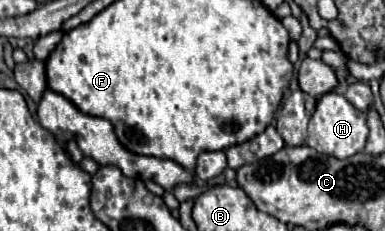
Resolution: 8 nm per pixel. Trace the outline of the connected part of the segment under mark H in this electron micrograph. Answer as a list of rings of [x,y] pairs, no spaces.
[[[331,91],[331,93],[325,93],[317,101],[317,109],[309,121],[307,145],[319,153],[325,153],[325,155],[331,155],[337,159],[347,159],[365,149],[367,135],[369,135],[369,127],[367,127],[365,113],[355,109],[343,95]]]

